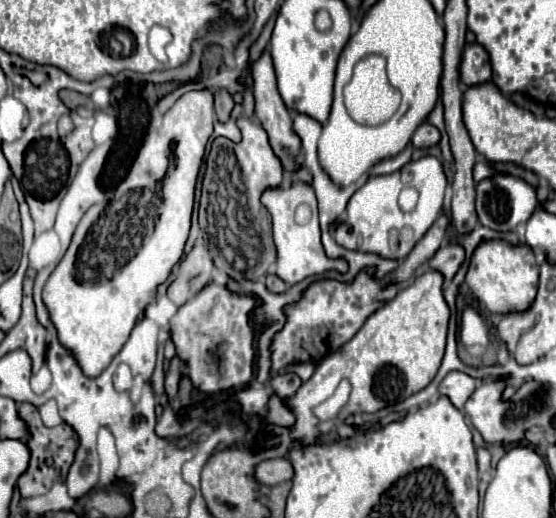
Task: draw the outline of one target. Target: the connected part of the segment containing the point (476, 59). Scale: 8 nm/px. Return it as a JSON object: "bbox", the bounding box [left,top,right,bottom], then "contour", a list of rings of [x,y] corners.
{"bbox":[460,44,492,84],"contour":[[[468,44],[462,54],[460,78],[464,84],[484,84],[492,78],[492,66],[486,50],[480,44]]]}

